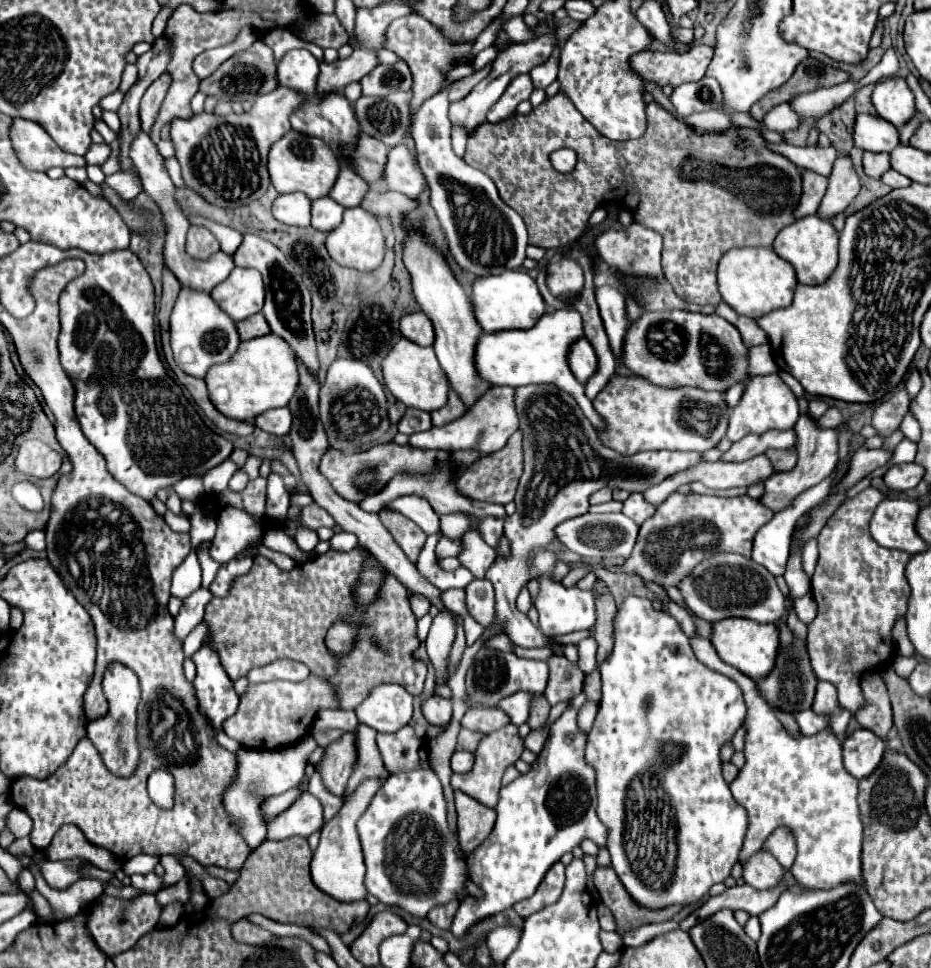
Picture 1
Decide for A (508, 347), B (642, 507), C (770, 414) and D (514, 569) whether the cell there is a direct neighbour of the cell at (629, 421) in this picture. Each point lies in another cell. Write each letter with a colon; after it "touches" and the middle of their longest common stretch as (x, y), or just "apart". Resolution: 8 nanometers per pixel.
A: touches (601, 417)
B: apart
C: touches (728, 422)
D: touches (644, 450)

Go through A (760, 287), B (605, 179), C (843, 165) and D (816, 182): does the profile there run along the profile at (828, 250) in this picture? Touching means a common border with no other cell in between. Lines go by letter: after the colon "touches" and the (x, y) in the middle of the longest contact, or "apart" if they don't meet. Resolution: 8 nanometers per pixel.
A: touches (788, 262)
B: touches (779, 231)
C: touches (821, 218)
D: touches (804, 215)

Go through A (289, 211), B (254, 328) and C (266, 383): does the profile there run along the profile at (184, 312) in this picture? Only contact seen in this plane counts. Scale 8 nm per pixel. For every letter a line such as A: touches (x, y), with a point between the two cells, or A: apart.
A: apart
B: touches (237, 332)
C: touches (222, 361)

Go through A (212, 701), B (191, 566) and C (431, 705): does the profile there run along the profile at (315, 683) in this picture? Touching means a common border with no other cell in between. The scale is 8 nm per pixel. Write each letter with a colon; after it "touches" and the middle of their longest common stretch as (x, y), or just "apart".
A: touches (233, 714)
B: apart
C: apart

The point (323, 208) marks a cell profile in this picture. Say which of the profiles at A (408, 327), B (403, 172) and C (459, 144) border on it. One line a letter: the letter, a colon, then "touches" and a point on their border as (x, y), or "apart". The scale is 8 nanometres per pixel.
A: apart
B: apart
C: apart

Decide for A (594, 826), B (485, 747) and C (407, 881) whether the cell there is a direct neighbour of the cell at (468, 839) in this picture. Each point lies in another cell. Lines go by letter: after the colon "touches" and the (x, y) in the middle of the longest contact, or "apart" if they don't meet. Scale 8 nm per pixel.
A: touches (488, 835)
B: touches (475, 799)
C: touches (459, 844)

